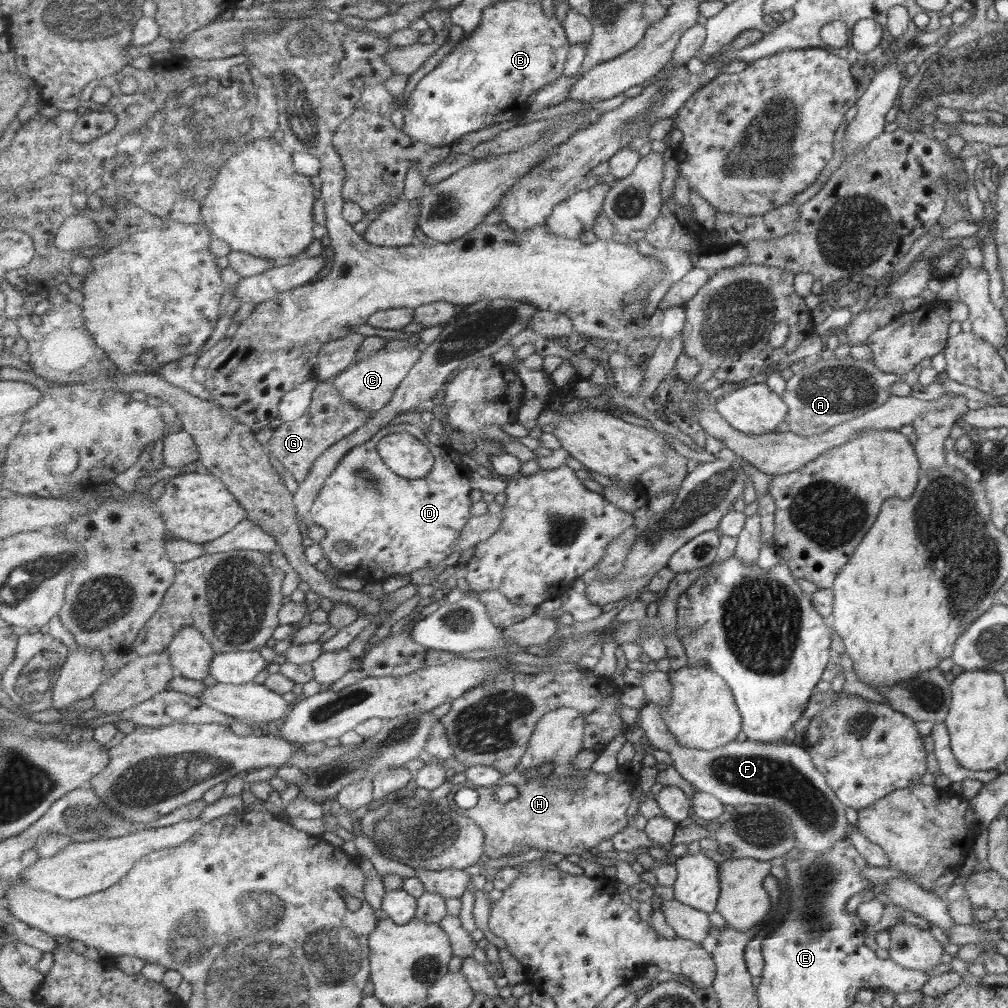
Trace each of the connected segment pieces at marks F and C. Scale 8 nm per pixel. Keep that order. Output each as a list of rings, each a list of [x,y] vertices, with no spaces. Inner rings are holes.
[[[645,696],[639,709],[641,727],[650,744],[669,754],[673,767],[692,788],[709,793],[721,804],[737,806],[769,806],[789,818],[796,848],[809,852],[827,852],[835,842],[847,838],[845,808],[836,794],[825,784],[825,777],[812,764],[803,746],[784,743],[729,742],[714,750],[698,750],[683,746],[661,715],[661,706]]]
[[[407,347],[404,350],[391,351],[387,349],[377,350],[365,355],[342,371],[334,379],[334,385],[340,390],[343,398],[351,402],[359,410],[367,410],[374,414],[385,408],[392,401],[400,384],[408,377],[409,371],[421,358],[419,350]]]

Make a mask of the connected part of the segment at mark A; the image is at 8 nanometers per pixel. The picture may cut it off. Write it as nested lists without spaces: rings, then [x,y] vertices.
[[[847,356],[837,359],[817,359],[810,366],[803,367],[800,371],[794,372],[785,382],[785,390],[781,392],[781,400],[786,404],[787,412],[782,422],[777,424],[775,432],[792,432],[793,434],[807,437],[816,435],[824,430],[836,426],[862,415],[868,410],[881,406],[889,398],[889,386],[903,380],[903,376],[881,372],[871,361],[856,359]]]

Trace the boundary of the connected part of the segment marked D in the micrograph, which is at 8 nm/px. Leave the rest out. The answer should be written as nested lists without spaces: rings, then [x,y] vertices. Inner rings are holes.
[[[415,424],[385,427],[375,438],[347,453],[317,494],[307,520],[326,530],[320,545],[341,574],[365,580],[387,579],[394,574],[411,576],[415,570],[441,566],[451,556],[463,528],[474,517],[471,512],[473,470],[462,464],[461,452],[451,444],[433,444],[425,434]],[[402,432],[421,439],[435,455],[436,464],[425,478],[399,476],[377,451],[381,438]],[[341,540],[350,544],[349,550],[337,550],[337,542]]]

